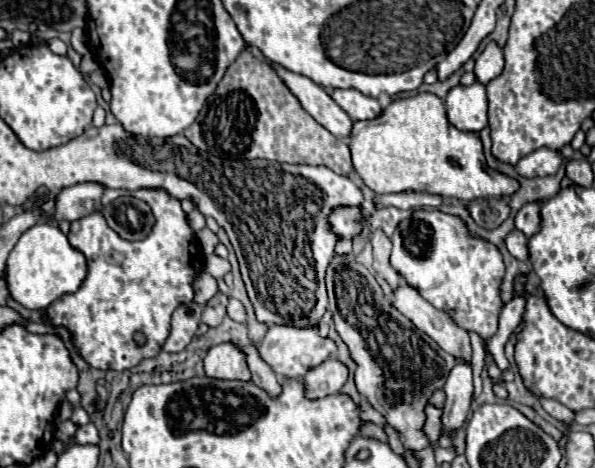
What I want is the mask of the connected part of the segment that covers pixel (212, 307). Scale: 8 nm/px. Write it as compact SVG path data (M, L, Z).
M217 291L203 307L203 323L207 323L209 327L217 327L225 317L225 307L227 307L227 295Z

